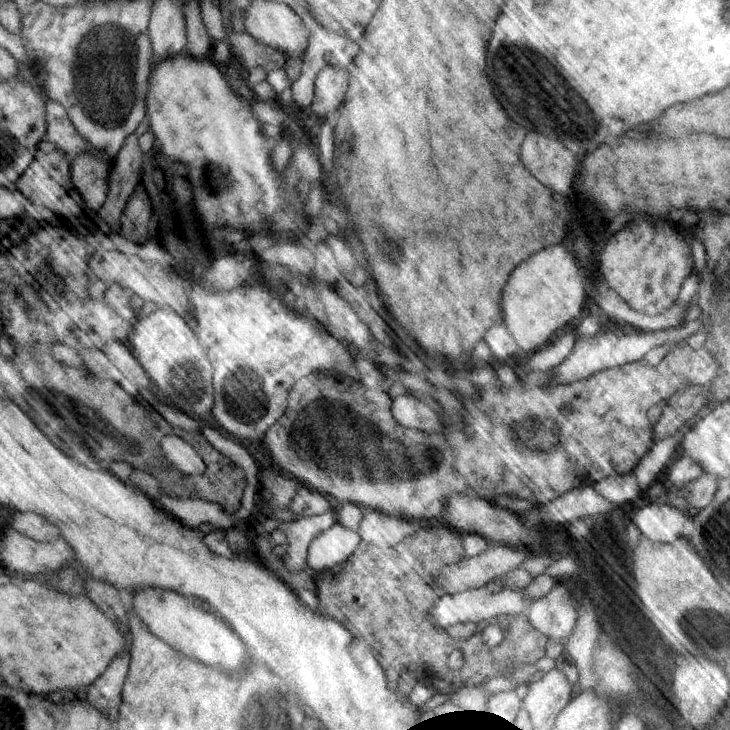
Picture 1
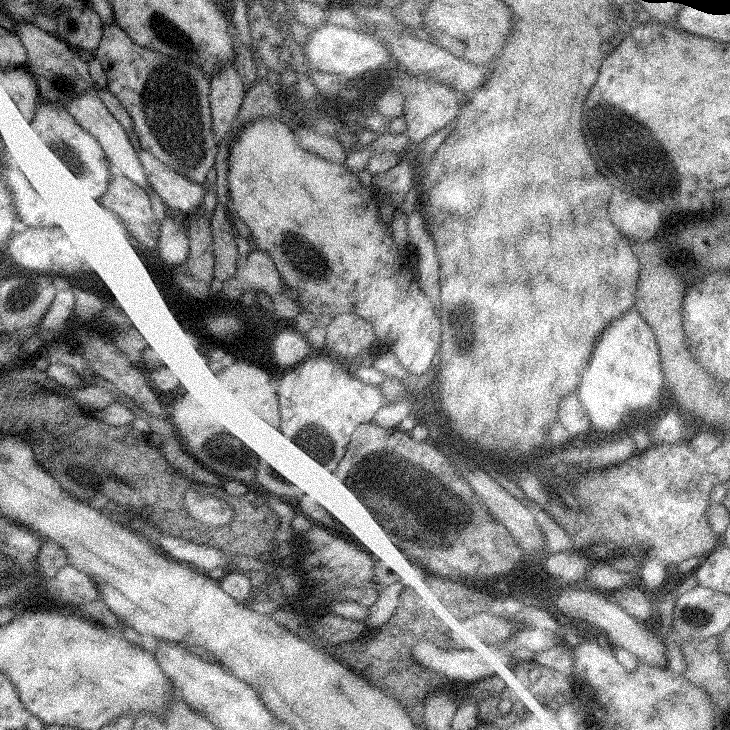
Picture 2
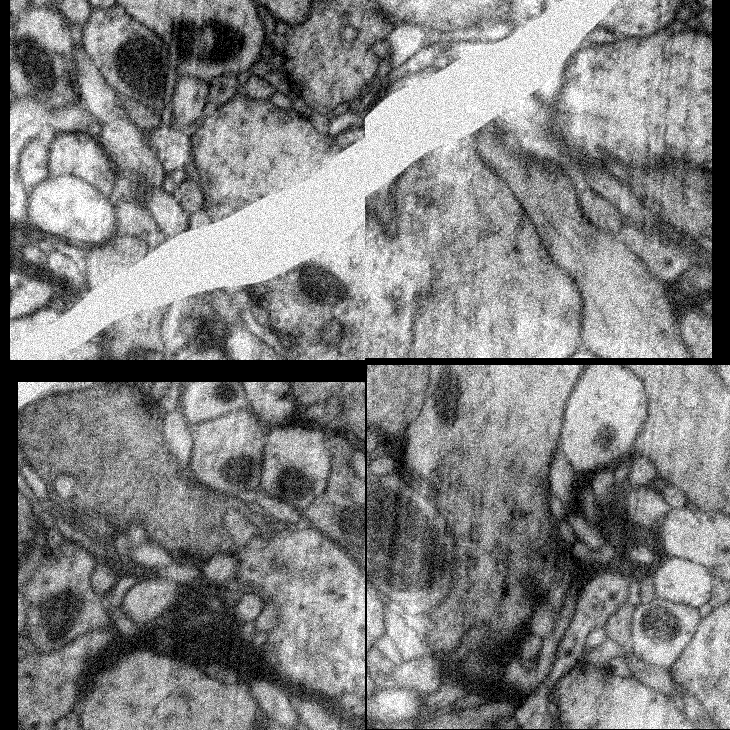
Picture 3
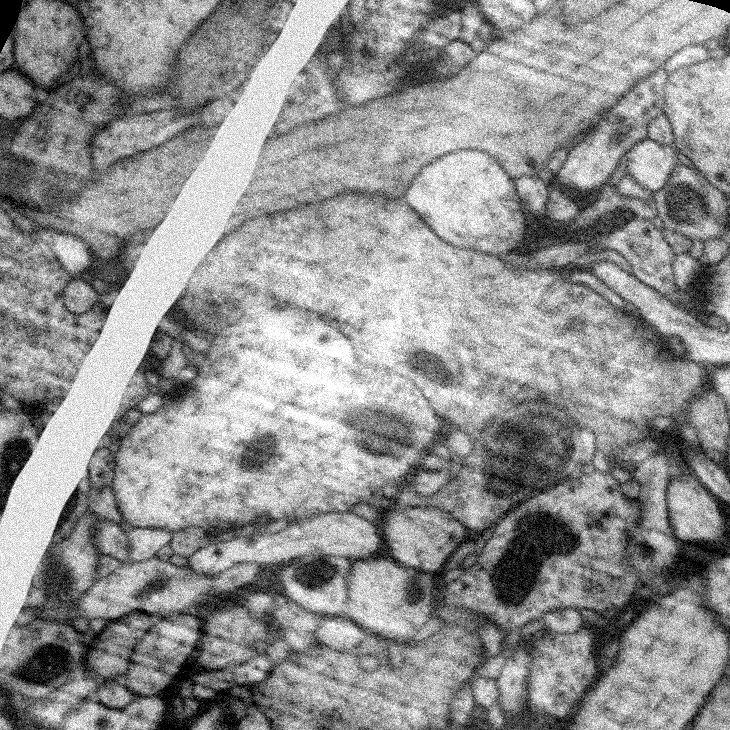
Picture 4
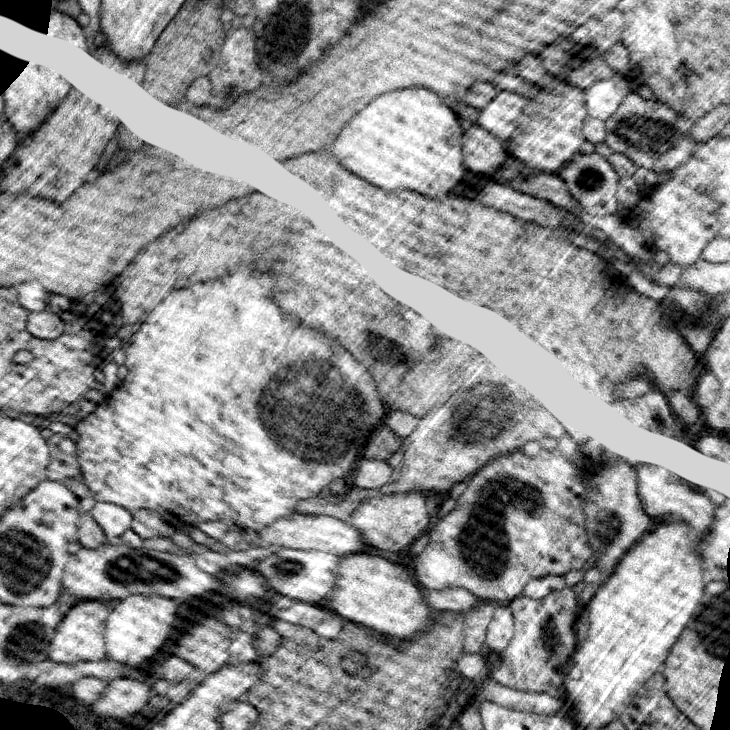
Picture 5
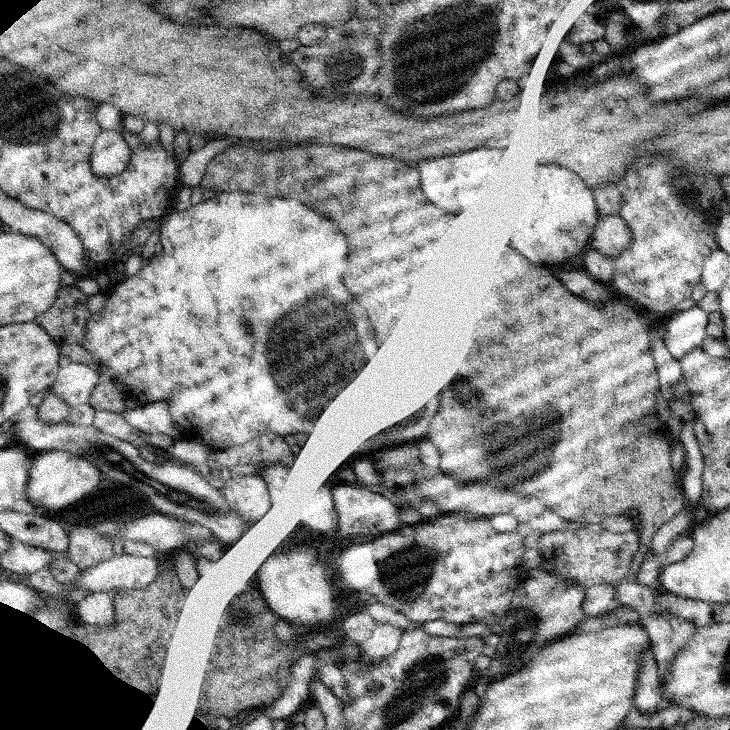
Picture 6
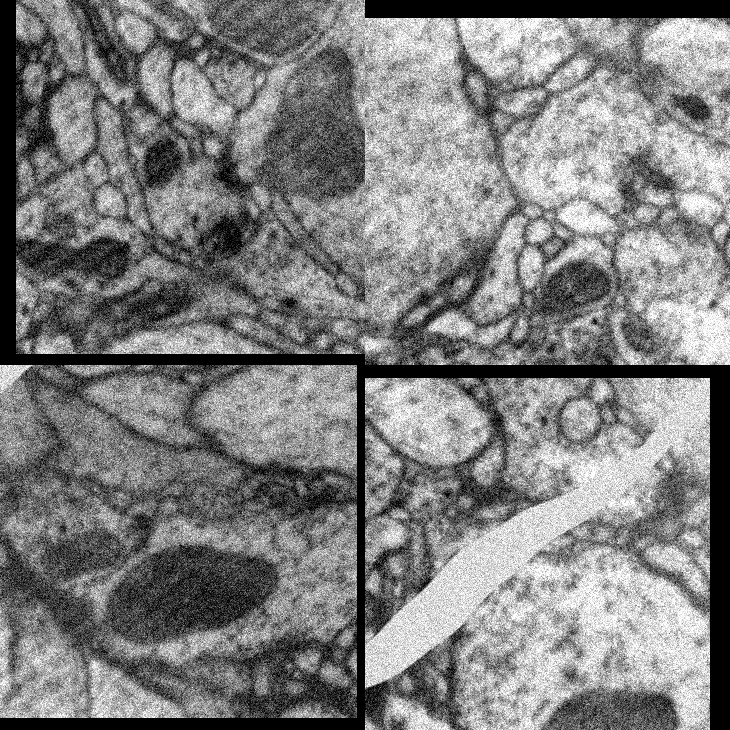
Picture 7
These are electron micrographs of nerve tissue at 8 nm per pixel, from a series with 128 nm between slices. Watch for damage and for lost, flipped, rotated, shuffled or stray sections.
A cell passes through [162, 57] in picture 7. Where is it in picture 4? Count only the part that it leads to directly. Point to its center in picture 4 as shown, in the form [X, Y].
[333, 533]

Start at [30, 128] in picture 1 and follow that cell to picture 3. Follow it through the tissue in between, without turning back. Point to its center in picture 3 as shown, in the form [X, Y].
[36, 162]

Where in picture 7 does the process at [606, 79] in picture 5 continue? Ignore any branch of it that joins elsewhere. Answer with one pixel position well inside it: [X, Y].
[582, 218]

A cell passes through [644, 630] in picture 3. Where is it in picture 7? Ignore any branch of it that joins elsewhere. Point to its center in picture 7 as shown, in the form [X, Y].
[580, 280]

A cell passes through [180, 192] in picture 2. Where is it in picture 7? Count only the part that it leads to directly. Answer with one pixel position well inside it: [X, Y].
[385, 535]

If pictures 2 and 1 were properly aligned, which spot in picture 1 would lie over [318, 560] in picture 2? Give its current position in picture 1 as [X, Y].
[286, 509]

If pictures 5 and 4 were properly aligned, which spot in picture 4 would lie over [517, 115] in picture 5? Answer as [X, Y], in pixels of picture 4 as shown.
[579, 184]

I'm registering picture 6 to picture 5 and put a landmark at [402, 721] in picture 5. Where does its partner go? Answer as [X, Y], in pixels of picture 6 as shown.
[256, 683]

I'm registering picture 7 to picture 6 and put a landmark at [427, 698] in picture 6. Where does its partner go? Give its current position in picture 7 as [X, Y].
[96, 275]

